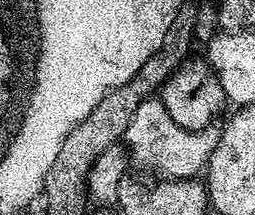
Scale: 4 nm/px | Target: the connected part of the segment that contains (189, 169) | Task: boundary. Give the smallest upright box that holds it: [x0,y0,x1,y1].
[124,98,222,180]

